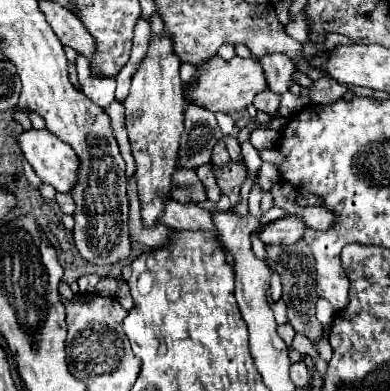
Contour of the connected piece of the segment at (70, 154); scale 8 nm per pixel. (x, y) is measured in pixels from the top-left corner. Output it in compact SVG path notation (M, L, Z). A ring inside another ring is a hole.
M46 129L24 131L18 141L26 161L34 167L42 183L52 185L58 193L72 191L78 183L80 159L68 143L60 141Z

